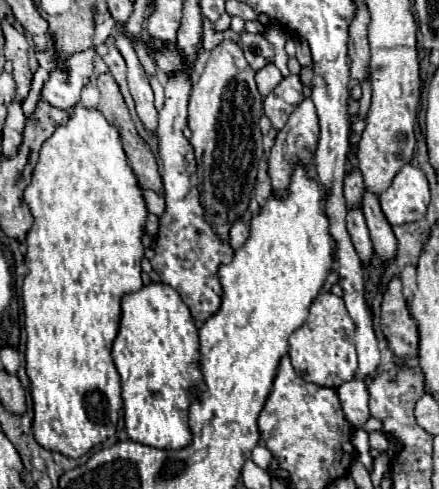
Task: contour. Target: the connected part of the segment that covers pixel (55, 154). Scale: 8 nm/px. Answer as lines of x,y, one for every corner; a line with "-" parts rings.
75,106
75,114
69,118
69,122
65,126
59,126
53,132
53,136
45,140
45,144
39,152
37,166
33,170
33,180
25,188
25,202
29,204
33,218
35,218
29,234
27,234
27,254
25,254
27,276
25,276
25,284
23,284
23,302
25,302
23,310
25,310
25,332
27,332
25,358
27,358
27,376
31,380
31,398
33,398
33,412
35,412
33,414
33,432
35,432
35,440
39,440
39,444
43,444
43,448
47,448
51,452
63,452
63,456
81,458
93,446
103,444
107,438
111,438
115,434
117,420
119,420
119,414
123,408
123,400
121,400
119,372
111,358
111,344
113,344
113,340
117,336
117,328
119,328
121,298
143,286
143,282
141,282
141,258
143,258
141,236
143,236
143,228
145,228
147,208
145,208
141,190
137,188
137,178
135,178
135,174
127,162
127,156
123,152
117,128
111,126
99,110
87,110
83,106

